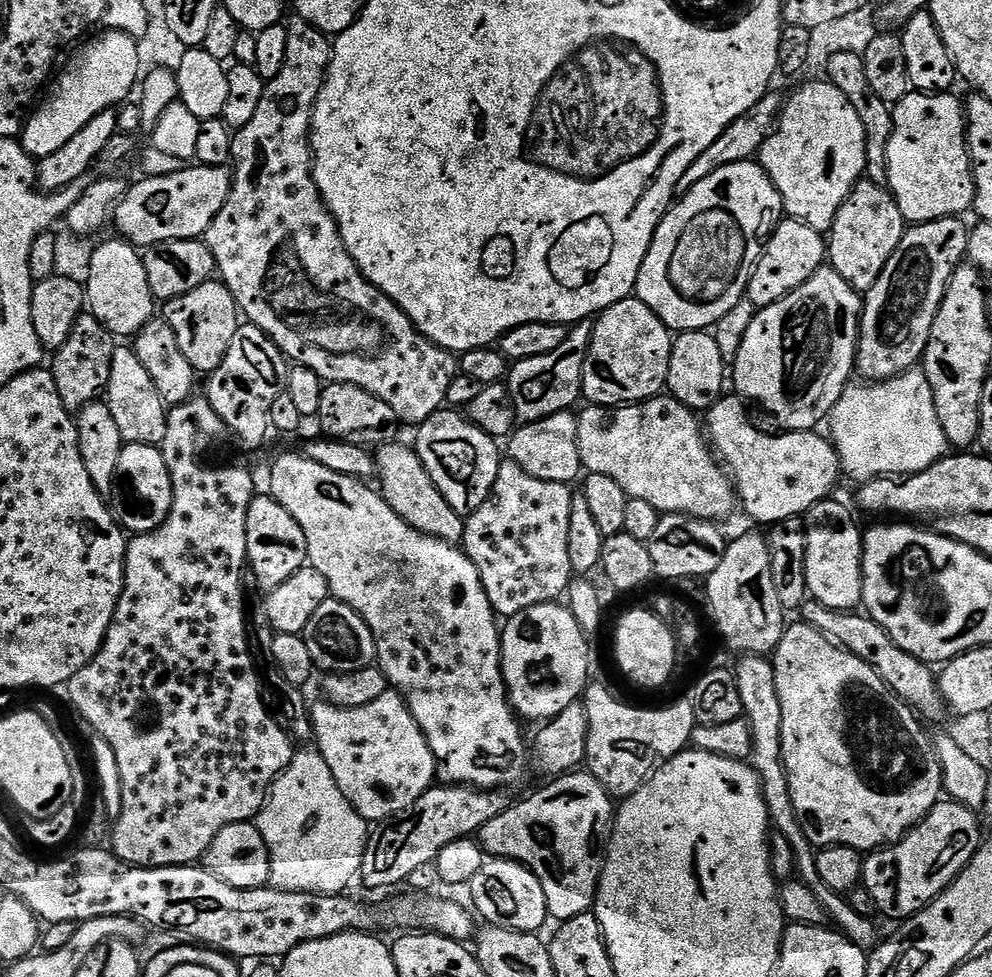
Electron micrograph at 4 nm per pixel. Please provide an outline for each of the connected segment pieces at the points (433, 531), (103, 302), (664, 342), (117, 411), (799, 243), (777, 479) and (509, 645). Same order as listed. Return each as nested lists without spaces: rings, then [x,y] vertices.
[[[389,442],[379,445],[374,452],[378,481],[380,480],[381,484],[379,487],[382,489],[384,499],[407,524],[414,526],[419,532],[444,540],[448,544],[459,545],[464,539],[465,517],[459,516],[454,506],[450,506],[446,498],[442,498],[442,490],[434,486],[415,447],[408,445],[407,448],[400,443]]]
[[[123,238],[115,239],[98,245],[88,260],[86,304],[91,315],[96,316],[100,324],[106,325],[113,337],[132,338],[145,326],[153,323],[155,316],[152,315],[156,312],[158,301],[150,290],[144,257],[138,251],[137,245],[129,244]]]
[[[635,298],[619,300],[599,313],[592,324],[592,341],[584,363],[583,399],[592,406],[618,408],[661,395],[668,383],[673,339],[654,310]]]
[[[117,347],[114,362],[110,366],[106,403],[110,414],[114,414],[114,422],[118,422],[118,430],[125,444],[160,445],[166,434],[166,422],[168,421],[166,405],[164,399],[158,394],[150,374],[146,374],[146,366],[138,362],[135,351],[131,347]]]
[[[781,219],[772,236],[760,253],[760,261],[752,269],[752,277],[748,280],[747,299],[755,302],[757,309],[778,302],[786,294],[790,294],[802,282],[812,277],[826,260],[826,240],[819,232],[806,226],[800,220]]]
[[[725,394],[713,408],[707,409],[706,432],[710,437],[715,455],[730,469],[738,493],[739,503],[744,504],[744,512],[752,520],[771,526],[783,520],[803,517],[819,500],[827,500],[833,495],[832,487],[842,480],[840,456],[836,446],[827,435],[819,436],[819,431],[781,431],[781,436],[771,436],[760,428],[755,428],[744,413],[745,401],[736,394]]]
[[[563,603],[538,604],[507,617],[500,637],[500,665],[517,717],[547,722],[583,697],[590,683],[588,644],[578,618]]]

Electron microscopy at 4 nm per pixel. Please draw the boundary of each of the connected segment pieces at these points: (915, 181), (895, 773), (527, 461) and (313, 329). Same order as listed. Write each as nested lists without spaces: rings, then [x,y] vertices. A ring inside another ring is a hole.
[[[909,91],[891,109],[887,187],[909,225],[925,224],[969,211],[976,197],[968,156],[966,108],[952,92]]]
[[[797,622],[789,623],[785,627],[782,638],[778,642],[774,655],[771,657],[774,670],[774,682],[778,686],[778,698],[782,702],[782,754],[790,786],[790,802],[794,802],[794,810],[806,838],[812,845],[820,848],[830,848],[833,844],[841,844],[847,848],[857,848],[861,854],[871,853],[873,850],[895,844],[904,837],[910,829],[915,828],[927,816],[934,805],[939,804],[944,792],[944,779],[940,763],[936,757],[936,746],[931,735],[924,733],[925,725],[918,719],[899,696],[893,692],[891,686],[877,674],[871,664],[862,662],[853,652],[847,652],[839,644],[828,639],[810,625]],[[853,712],[860,721],[856,724],[856,737],[852,740],[852,720],[848,715]]]
[[[571,411],[559,412],[529,424],[521,423],[507,441],[507,455],[534,478],[567,485],[571,485],[572,480],[579,481],[582,465],[578,450],[578,419],[572,415]]]
[[[293,15],[291,19],[292,21],[287,21],[286,24],[288,30],[286,62],[279,74],[265,83],[262,102],[258,102],[258,110],[254,113],[254,118],[250,118],[250,122],[245,128],[239,129],[238,152],[241,152],[240,165],[234,168],[232,189],[222,206],[222,210],[214,218],[214,222],[210,222],[206,233],[206,243],[216,259],[219,279],[230,290],[230,294],[236,300],[237,309],[251,323],[257,324],[265,334],[272,337],[272,341],[279,346],[280,351],[289,361],[314,370],[314,374],[318,374],[321,381],[330,384],[362,386],[362,390],[382,398],[382,402],[386,402],[386,406],[391,406],[394,409],[394,414],[398,414],[401,425],[419,426],[425,424],[435,412],[441,411],[445,407],[450,382],[458,374],[458,360],[447,348],[440,348],[434,342],[421,337],[420,333],[416,331],[416,327],[413,326],[412,319],[385,292],[374,287],[360,273],[360,268],[342,242],[340,227],[337,226],[336,219],[324,205],[324,199],[320,196],[316,180],[312,177],[312,111],[316,105],[318,94],[324,85],[324,77],[328,74],[328,63],[332,60],[333,41],[325,33],[319,32],[314,26],[310,26],[310,22],[306,22],[300,16]]]

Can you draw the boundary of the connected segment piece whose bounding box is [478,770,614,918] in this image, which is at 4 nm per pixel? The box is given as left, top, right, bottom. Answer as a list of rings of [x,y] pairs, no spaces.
[[[573,770],[557,776],[545,788],[540,788],[529,800],[509,803],[498,818],[490,818],[478,833],[478,843],[489,857],[517,860],[525,864],[542,882],[542,894],[546,894],[549,917],[567,918],[589,911],[596,903],[596,888],[604,869],[605,853],[596,852],[596,844],[603,845],[611,837],[614,819],[614,800],[608,789],[587,770]]]

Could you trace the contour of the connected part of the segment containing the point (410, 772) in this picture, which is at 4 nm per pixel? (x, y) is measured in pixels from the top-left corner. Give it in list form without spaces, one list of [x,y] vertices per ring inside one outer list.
[[[389,690],[382,694],[382,698],[374,698],[370,706],[357,708],[340,708],[336,704],[319,703],[313,703],[310,708],[315,747],[320,756],[326,758],[326,766],[330,766],[330,774],[334,774],[334,782],[340,787],[342,794],[346,794],[354,810],[358,810],[358,814],[364,820],[391,820],[415,800],[422,798],[425,790],[433,787],[438,776],[436,756],[430,750],[414,714],[408,709],[408,703],[399,692]]]

